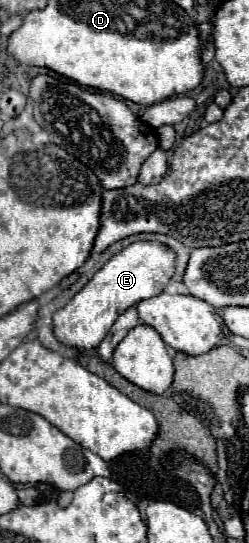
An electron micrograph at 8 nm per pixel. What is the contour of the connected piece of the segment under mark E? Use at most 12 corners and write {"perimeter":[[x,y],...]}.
{"perimeter":[[140,241],[54,313],[54,337],[98,347],[120,313],[164,291],[176,255]]}

